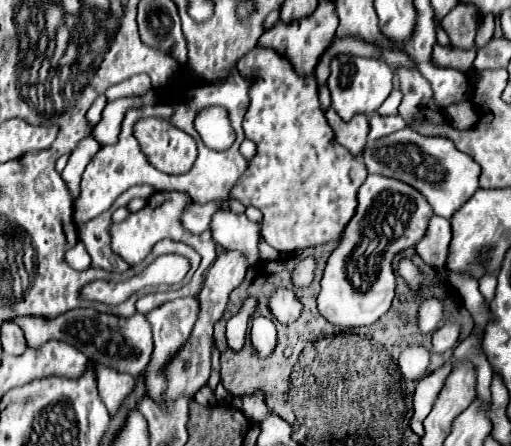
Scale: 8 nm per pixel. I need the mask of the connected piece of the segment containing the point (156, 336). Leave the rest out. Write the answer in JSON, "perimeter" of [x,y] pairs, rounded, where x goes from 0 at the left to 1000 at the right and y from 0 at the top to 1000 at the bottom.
{"perimeter":[[[362,666],[362,670],[339,670],[339,675],[327,675],[323,684],[307,688],[307,693],[295,693],[292,702],[284,702],[284,715],[292,720],[295,729],[295,747],[299,747],[299,765],[303,765],[303,787],[299,787],[299,800],[288,818],[288,836],[284,836],[284,863],[288,863],[288,881],[307,899],[315,904],[319,899],[319,872],[323,872],[323,850],[315,841],[315,823],[319,814],[339,796],[346,791],[346,783],[354,783],[358,765],[366,765],[382,720],[386,720],[386,702],[389,702],[389,675],[382,666]]]}

